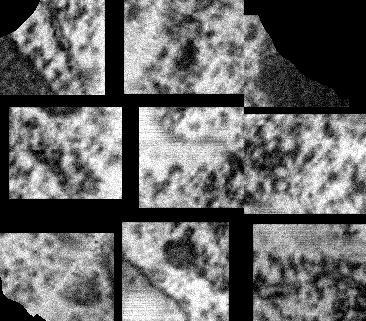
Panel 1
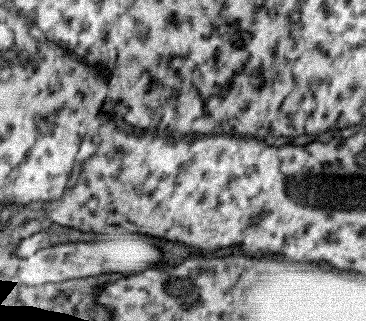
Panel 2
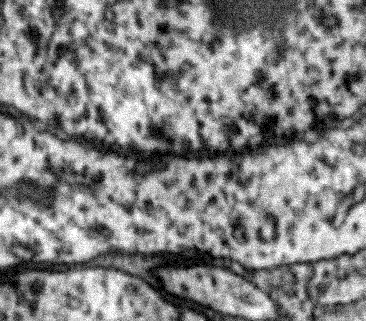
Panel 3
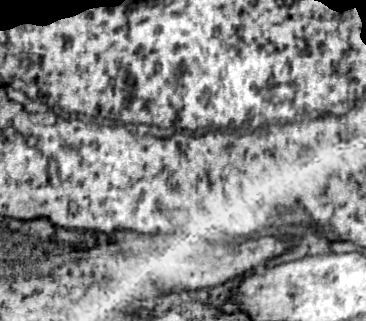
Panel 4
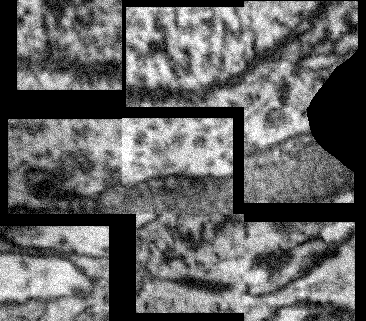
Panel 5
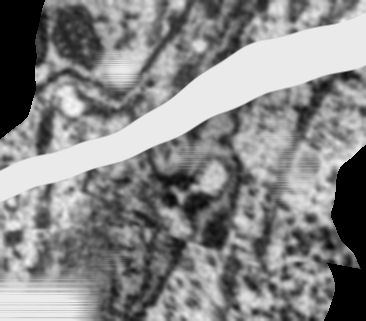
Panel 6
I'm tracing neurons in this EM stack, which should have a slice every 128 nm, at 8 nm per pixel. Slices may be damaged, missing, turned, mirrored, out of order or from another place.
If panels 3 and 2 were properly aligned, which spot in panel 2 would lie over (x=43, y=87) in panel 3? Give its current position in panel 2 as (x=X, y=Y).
(x=337, y=87)

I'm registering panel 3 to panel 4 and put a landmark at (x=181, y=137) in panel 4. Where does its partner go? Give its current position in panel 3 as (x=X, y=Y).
(x=211, y=151)

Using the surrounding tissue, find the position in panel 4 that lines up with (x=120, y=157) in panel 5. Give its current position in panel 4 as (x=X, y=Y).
(x=226, y=175)

